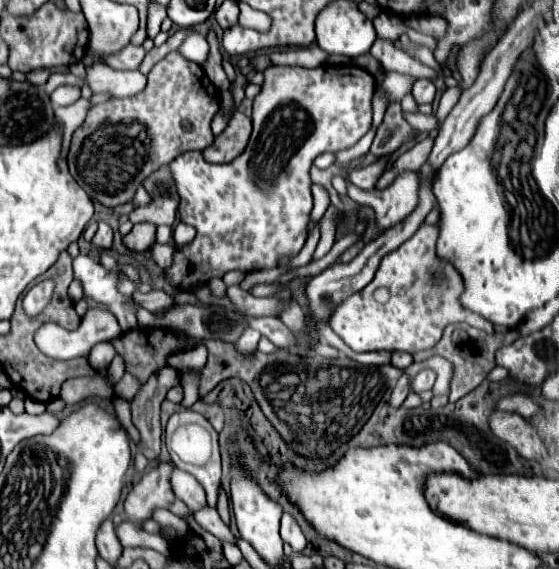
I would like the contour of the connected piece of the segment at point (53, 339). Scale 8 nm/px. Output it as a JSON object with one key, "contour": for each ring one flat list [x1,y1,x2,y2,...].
{"contour":[[92,307,86,311,86,315,82,317,82,325,76,331,68,331,64,327,60,327,58,323,44,323,36,333,34,333,34,341,38,349,48,357,54,359,76,359,76,357,84,357,90,353,90,349,100,343,100,341,110,341,116,335,122,335,122,329,116,321,116,317,100,307]]}

